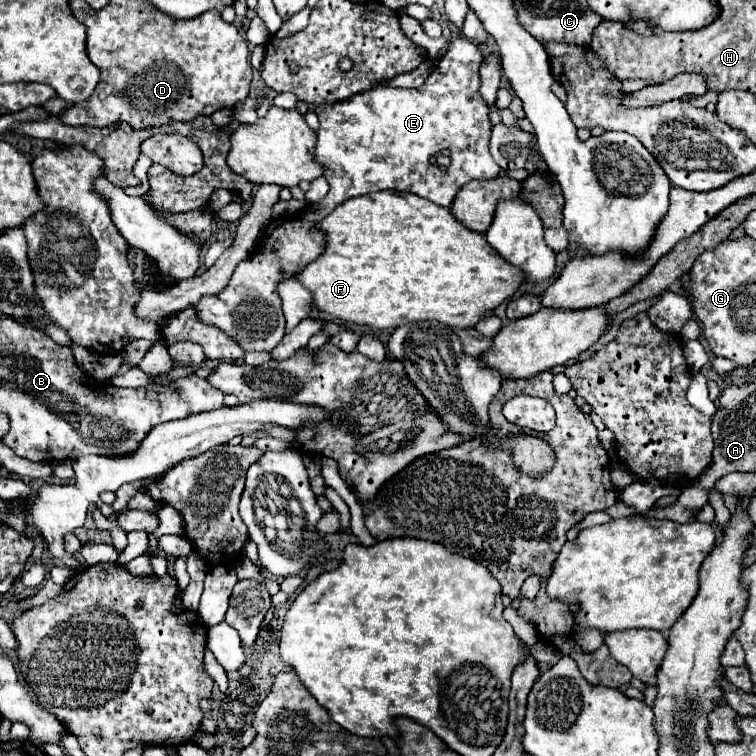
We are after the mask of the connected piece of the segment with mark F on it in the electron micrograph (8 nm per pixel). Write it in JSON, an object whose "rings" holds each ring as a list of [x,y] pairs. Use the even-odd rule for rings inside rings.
{"rings":[[[381,190],[373,194],[365,194],[345,200],[341,206],[337,206],[325,220],[321,220],[317,224],[319,232],[325,234],[325,248],[323,254],[309,262],[301,272],[297,272],[297,280],[311,292],[313,296],[313,304],[319,312],[331,316],[331,318],[339,318],[343,322],[355,322],[355,324],[365,324],[371,328],[379,328],[379,330],[387,330],[387,328],[399,328],[403,324],[409,324],[413,320],[437,320],[441,324],[447,324],[451,328],[465,328],[465,326],[475,326],[481,316],[487,310],[497,308],[503,300],[507,300],[519,286],[521,286],[521,274],[517,272],[517,268],[513,268],[511,264],[505,264],[505,260],[501,260],[501,256],[497,256],[497,250],[493,250],[483,234],[477,234],[465,226],[461,226],[453,214],[449,212],[449,208],[437,206],[421,196],[415,194],[399,194],[393,190]]]}

